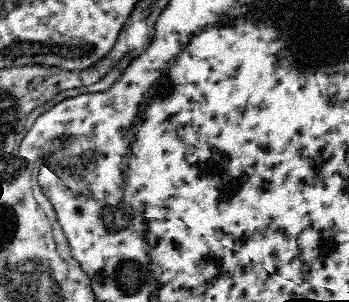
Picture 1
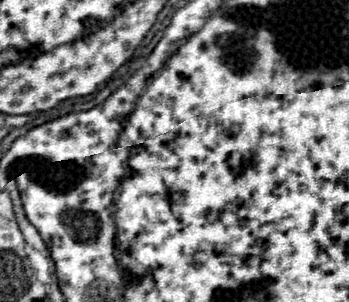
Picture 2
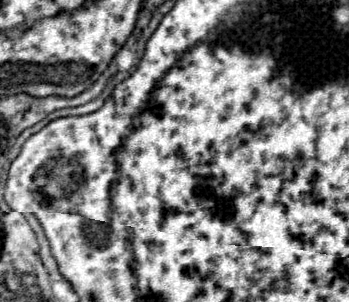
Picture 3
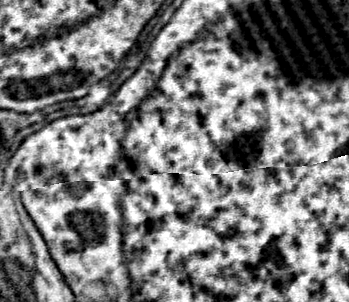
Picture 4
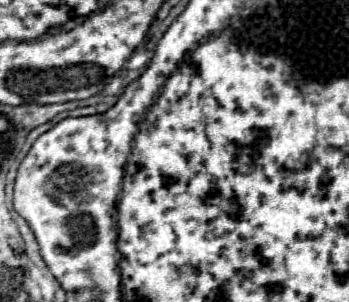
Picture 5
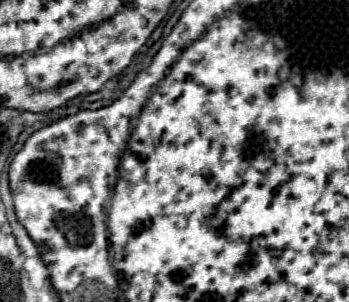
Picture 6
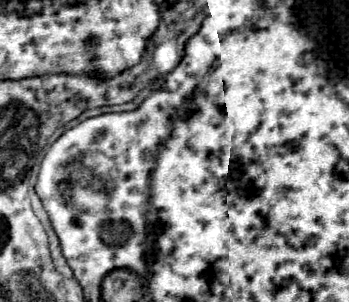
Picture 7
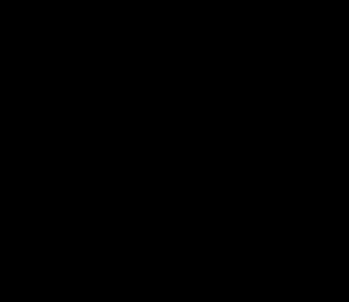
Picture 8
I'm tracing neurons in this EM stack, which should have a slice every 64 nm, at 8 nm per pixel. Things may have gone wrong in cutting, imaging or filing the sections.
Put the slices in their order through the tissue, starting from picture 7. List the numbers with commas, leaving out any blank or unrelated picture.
7, 1, 3, 5, 4, 6, 2

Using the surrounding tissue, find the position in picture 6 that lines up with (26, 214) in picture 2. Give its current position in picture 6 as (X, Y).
(16, 217)

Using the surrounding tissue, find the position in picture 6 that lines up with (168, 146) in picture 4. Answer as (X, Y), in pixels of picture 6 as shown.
(178, 144)

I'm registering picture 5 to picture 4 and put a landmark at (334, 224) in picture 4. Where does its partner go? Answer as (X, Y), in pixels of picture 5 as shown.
(324, 226)

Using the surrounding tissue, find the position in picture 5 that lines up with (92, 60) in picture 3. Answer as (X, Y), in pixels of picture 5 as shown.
(102, 61)

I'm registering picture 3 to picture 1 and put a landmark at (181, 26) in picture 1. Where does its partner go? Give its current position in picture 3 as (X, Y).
(174, 47)

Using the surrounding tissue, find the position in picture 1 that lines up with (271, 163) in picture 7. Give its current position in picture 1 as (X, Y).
(254, 159)

